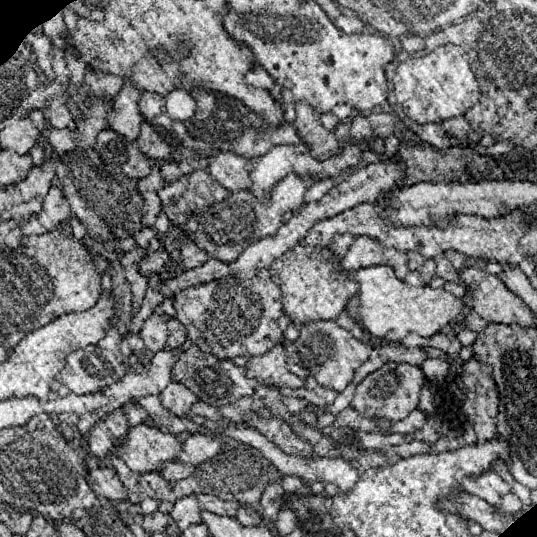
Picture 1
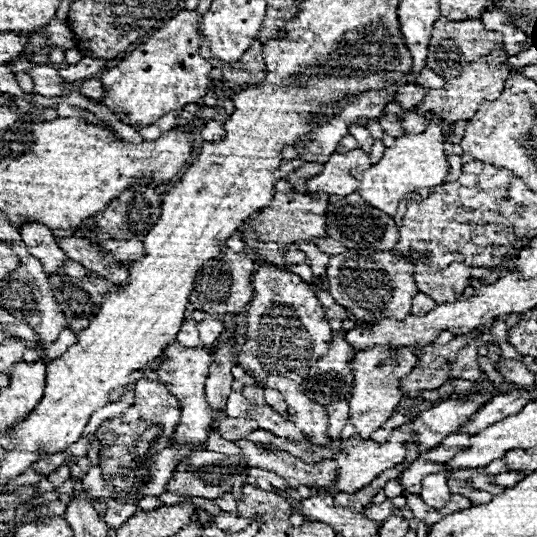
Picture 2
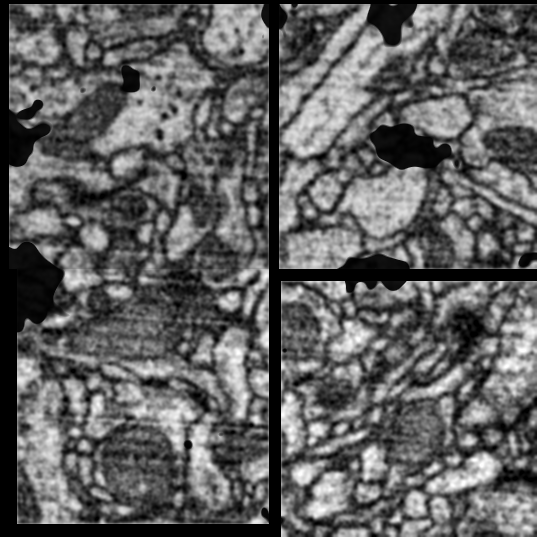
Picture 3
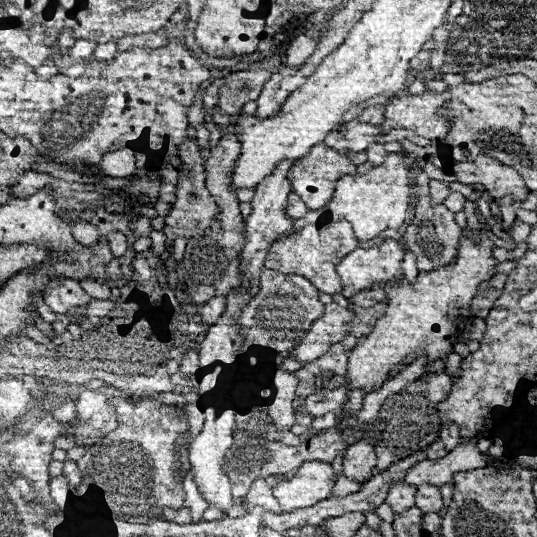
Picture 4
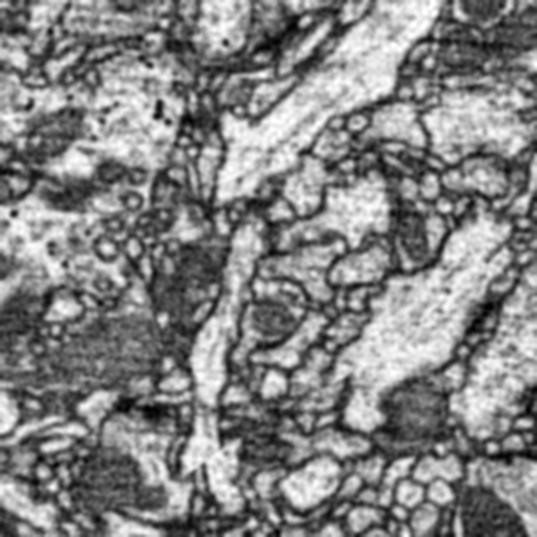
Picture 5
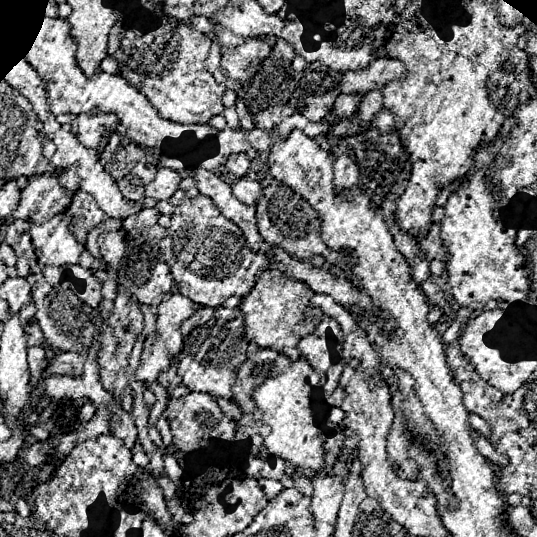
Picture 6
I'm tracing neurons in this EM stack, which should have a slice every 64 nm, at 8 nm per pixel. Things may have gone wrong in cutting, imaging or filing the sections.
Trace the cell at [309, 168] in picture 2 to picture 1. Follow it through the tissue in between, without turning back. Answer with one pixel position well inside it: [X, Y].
[340, 245]

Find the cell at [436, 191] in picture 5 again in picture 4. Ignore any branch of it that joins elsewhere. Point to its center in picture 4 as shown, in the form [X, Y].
[439, 191]

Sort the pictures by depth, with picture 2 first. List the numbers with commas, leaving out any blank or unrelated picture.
2, 6, 1, 3, 4, 5

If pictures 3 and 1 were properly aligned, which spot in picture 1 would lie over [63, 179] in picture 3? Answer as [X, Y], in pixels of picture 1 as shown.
[205, 44]

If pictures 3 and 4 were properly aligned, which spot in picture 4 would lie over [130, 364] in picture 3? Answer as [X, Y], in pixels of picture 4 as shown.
[114, 378]

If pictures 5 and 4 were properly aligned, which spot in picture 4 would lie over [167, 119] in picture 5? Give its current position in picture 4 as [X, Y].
[178, 112]

